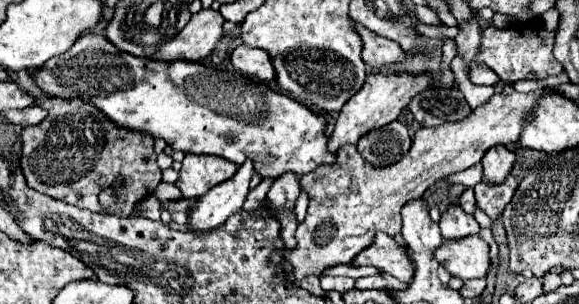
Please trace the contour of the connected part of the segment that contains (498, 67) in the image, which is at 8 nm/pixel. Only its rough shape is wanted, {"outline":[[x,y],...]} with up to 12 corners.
{"outline":[[538,23],[482,31],[478,61],[502,81],[558,75]]}

